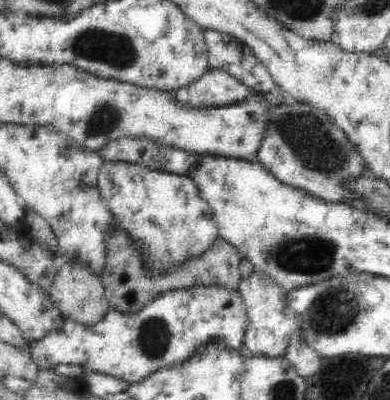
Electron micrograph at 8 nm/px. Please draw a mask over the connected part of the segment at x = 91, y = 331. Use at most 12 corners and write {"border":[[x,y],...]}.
{"border":[[199,284],[30,342],[41,371],[132,384],[213,340],[245,353],[238,291]]}

